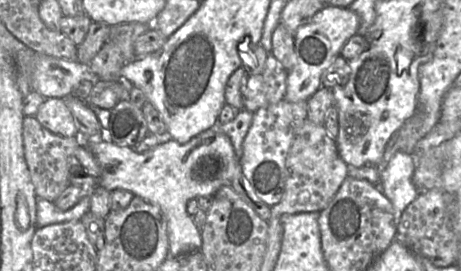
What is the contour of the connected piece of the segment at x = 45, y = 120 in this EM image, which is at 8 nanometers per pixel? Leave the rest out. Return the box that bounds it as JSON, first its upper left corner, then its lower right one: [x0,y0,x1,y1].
[35,98,79,137]

